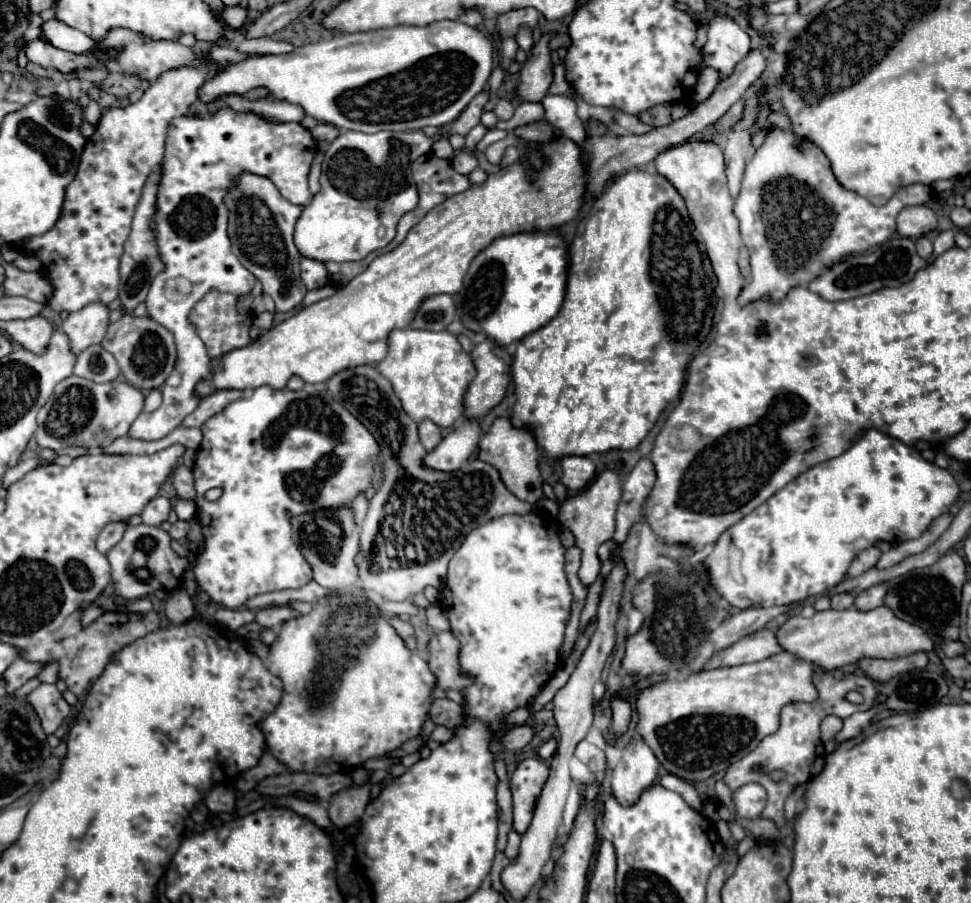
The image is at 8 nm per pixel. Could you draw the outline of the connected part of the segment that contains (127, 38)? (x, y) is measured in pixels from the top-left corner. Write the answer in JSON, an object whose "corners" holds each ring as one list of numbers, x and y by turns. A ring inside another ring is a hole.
{"corners":[[129,29,109,31,103,45,125,45,125,51,117,57,117,61,127,69,135,67,137,75,147,81,155,81,167,69,201,63,197,53,177,41,149,41]]}

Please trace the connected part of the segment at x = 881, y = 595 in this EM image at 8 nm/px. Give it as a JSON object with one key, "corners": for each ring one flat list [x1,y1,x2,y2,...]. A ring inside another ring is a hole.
{"corners":[[875,585,863,593,857,595,855,599,855,607,861,609,861,611,869,611,869,609,875,609,879,605,883,605,885,601,885,593,887,593,887,587,885,585]]}

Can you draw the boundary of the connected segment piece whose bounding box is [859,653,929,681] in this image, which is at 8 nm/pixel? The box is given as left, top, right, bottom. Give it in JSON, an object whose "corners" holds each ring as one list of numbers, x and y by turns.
{"corners":[[915,653,909,657,897,657,897,659,861,659,859,667,867,673,867,677,875,681,889,681,891,677,899,673,907,673,913,669,925,669,929,663,925,653]]}

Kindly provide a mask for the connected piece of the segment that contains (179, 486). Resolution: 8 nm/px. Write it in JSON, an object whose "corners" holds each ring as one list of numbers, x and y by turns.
{"corners":[[185,465,175,467,175,471,171,475,171,483,173,483,173,487,181,499,195,499,191,467,185,467]]}

